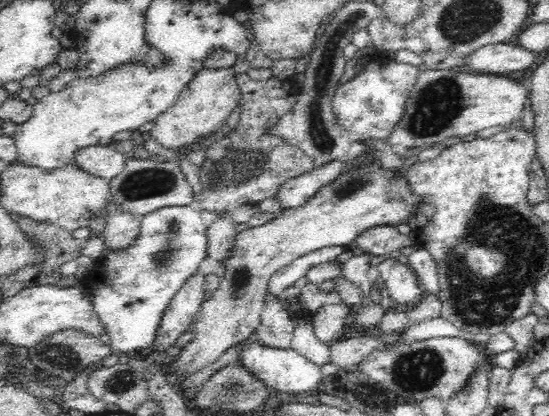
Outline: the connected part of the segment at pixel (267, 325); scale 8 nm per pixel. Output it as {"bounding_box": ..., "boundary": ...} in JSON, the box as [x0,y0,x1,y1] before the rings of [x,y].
{"bounding_box":[256,291,294,349],"boundary":[[[267,291],[256,340],[266,346],[287,349],[294,336],[294,322],[291,312],[285,308],[282,301]]]}

